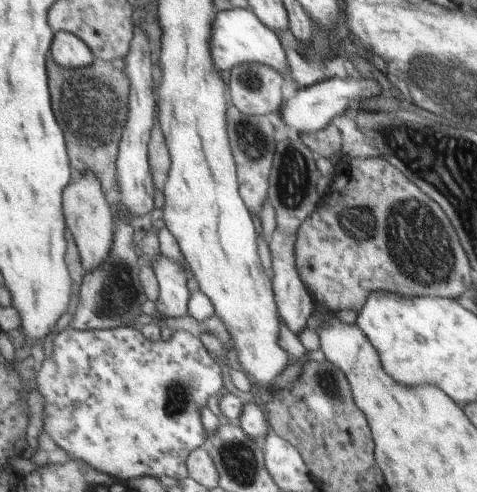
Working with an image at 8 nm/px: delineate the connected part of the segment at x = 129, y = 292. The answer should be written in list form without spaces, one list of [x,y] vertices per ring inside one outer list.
[[[112,199],[116,227],[114,243],[108,259],[100,267],[84,275],[80,287],[80,297],[75,314],[68,327],[79,330],[114,329],[117,327],[136,326],[137,316],[143,314],[143,308],[150,298],[141,282],[142,264],[139,264],[141,254],[135,245],[135,226],[131,224],[128,212],[121,208],[118,199]]]

